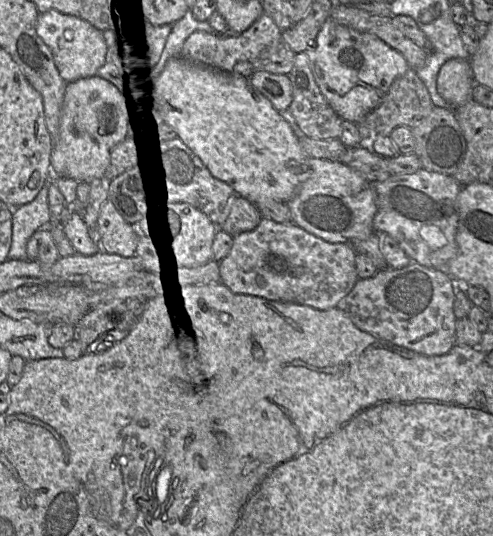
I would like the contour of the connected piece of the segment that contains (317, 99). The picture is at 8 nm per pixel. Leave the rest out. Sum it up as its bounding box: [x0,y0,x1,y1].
[287,52,343,139]

